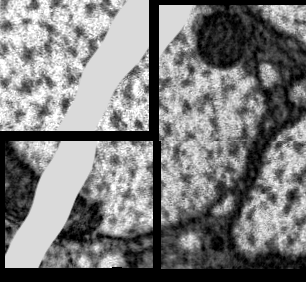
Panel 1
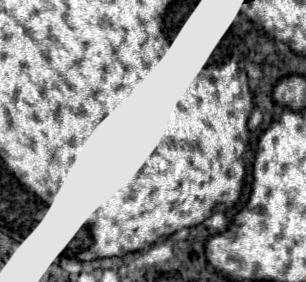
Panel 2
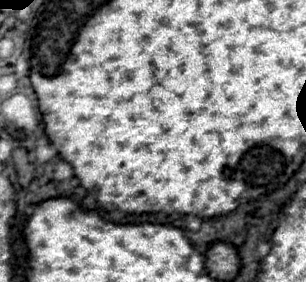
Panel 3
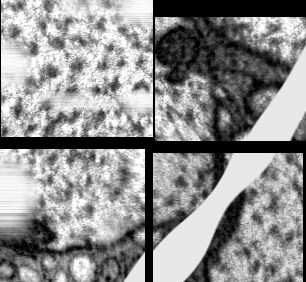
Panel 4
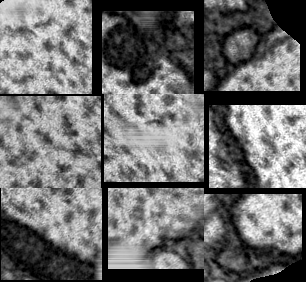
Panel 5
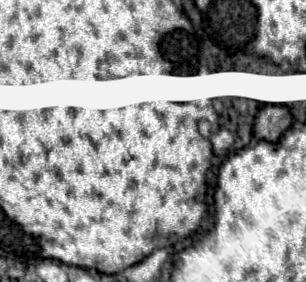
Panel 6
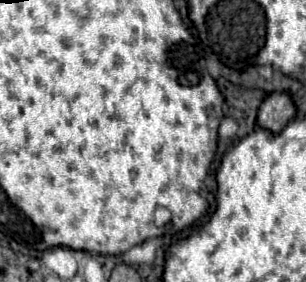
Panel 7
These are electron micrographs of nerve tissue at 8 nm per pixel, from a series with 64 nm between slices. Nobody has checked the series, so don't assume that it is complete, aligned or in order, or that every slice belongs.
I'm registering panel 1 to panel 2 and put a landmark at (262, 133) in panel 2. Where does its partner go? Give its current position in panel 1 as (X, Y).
(272, 137)

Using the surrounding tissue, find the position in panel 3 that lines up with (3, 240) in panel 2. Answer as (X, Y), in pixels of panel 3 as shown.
(26, 22)

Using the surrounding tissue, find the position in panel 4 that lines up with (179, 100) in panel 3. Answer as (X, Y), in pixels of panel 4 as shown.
(103, 89)

